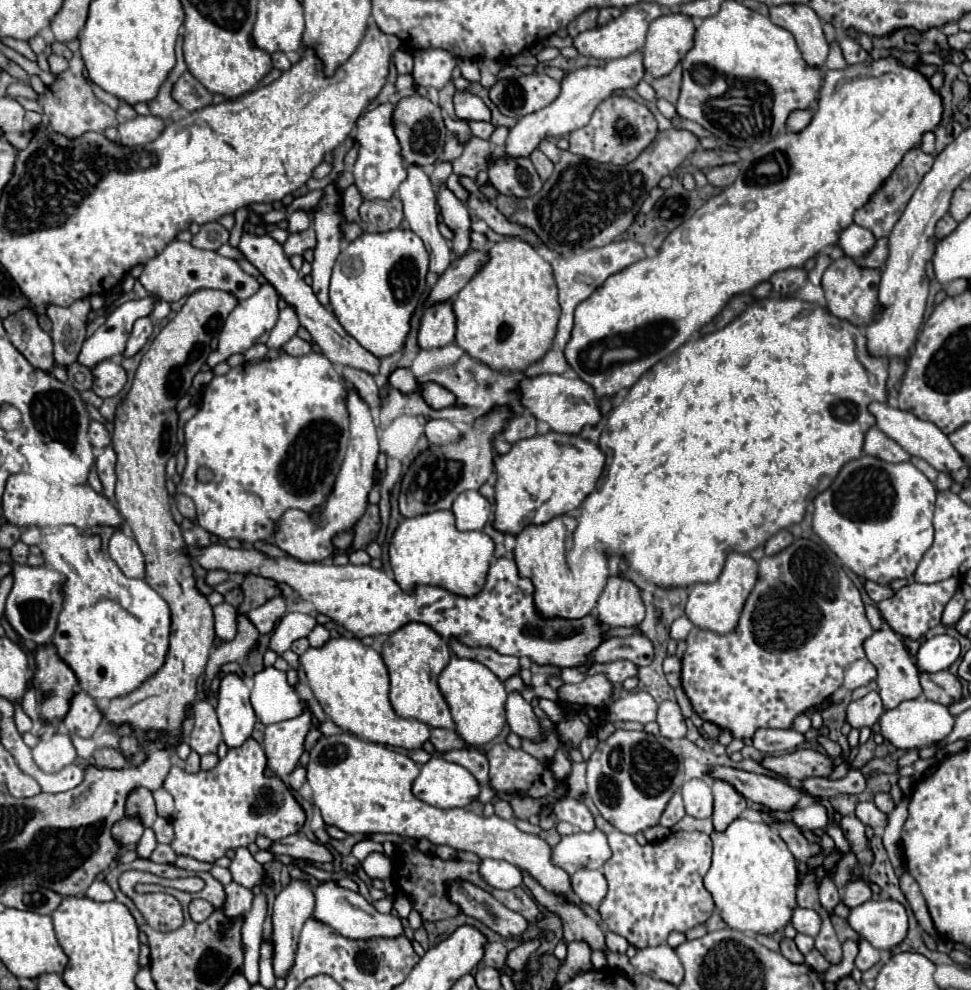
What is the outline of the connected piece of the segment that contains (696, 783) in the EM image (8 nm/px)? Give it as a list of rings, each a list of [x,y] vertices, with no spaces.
[[[689,780],[681,788],[685,812],[693,818],[711,818],[713,814],[713,794],[705,780]]]

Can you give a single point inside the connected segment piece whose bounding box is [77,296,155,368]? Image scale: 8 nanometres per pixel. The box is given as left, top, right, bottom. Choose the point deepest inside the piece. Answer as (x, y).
(109, 340)

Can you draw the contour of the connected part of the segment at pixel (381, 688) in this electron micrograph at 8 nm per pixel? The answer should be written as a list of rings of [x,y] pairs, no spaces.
[[[331,638],[323,648],[309,648],[299,662],[323,712],[345,732],[375,744],[403,750],[423,748],[429,740],[427,724],[419,720],[405,720],[395,714],[389,702],[389,674],[385,662],[371,646],[363,646],[355,638]]]

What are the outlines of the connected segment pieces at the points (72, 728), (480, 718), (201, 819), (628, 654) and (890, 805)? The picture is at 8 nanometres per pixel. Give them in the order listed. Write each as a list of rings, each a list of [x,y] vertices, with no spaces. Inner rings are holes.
[[[77,688],[71,700],[71,708],[63,720],[63,728],[81,738],[91,738],[93,732],[99,728],[101,720],[103,720],[103,714],[97,708],[97,702],[87,692]]]
[[[453,656],[451,662],[445,666],[445,670],[439,674],[439,690],[445,696],[451,716],[455,720],[455,730],[463,740],[467,740],[469,746],[479,746],[491,742],[505,726],[505,702],[507,692],[503,682],[483,664],[469,658],[457,658]]]
[[[247,738],[239,748],[229,748],[227,756],[211,770],[187,774],[179,766],[173,766],[163,784],[175,798],[175,810],[171,814],[175,828],[175,838],[171,842],[173,852],[177,856],[215,864],[227,850],[249,846],[257,836],[281,840],[297,834],[305,824],[305,810],[293,798],[285,782],[279,776],[267,776],[265,768],[265,750],[253,738]]]
[[[631,634],[631,636],[611,636],[607,638],[597,650],[595,660],[599,662],[611,662],[611,660],[631,660],[635,666],[649,666],[655,658],[653,642],[643,634]]]
[[[881,792],[881,794],[875,794],[875,806],[881,810],[881,812],[885,812],[885,814],[889,814],[893,808],[895,808],[895,802],[891,800],[891,796],[889,794],[885,794],[885,792]]]

